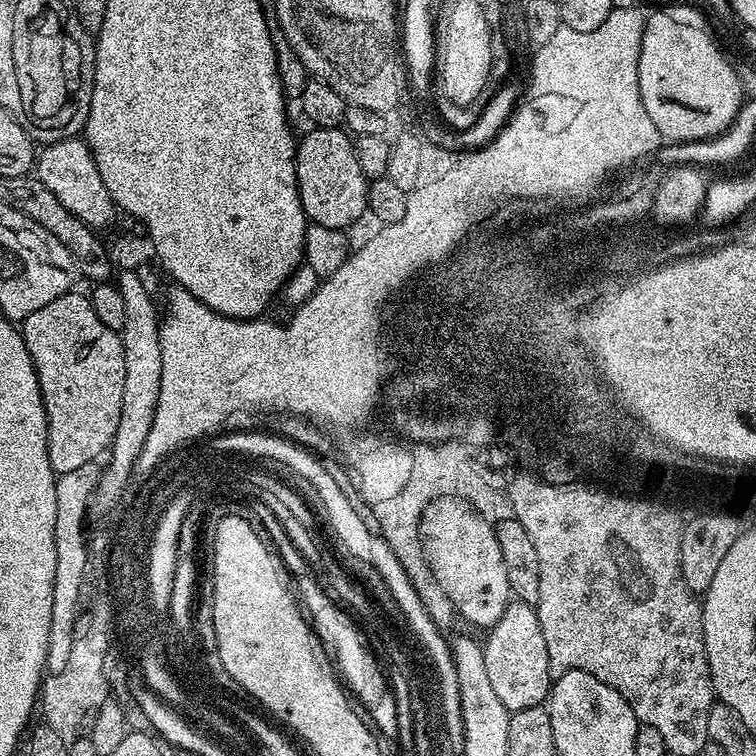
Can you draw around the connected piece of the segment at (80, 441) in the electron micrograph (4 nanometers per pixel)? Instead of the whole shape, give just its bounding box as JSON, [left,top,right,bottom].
[22,290,126,475]

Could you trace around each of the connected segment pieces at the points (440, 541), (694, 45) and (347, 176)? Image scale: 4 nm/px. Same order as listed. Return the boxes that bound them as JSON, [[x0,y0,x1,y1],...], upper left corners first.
[[425,496,510,630],[640,8,740,142],[296,127,370,230]]

